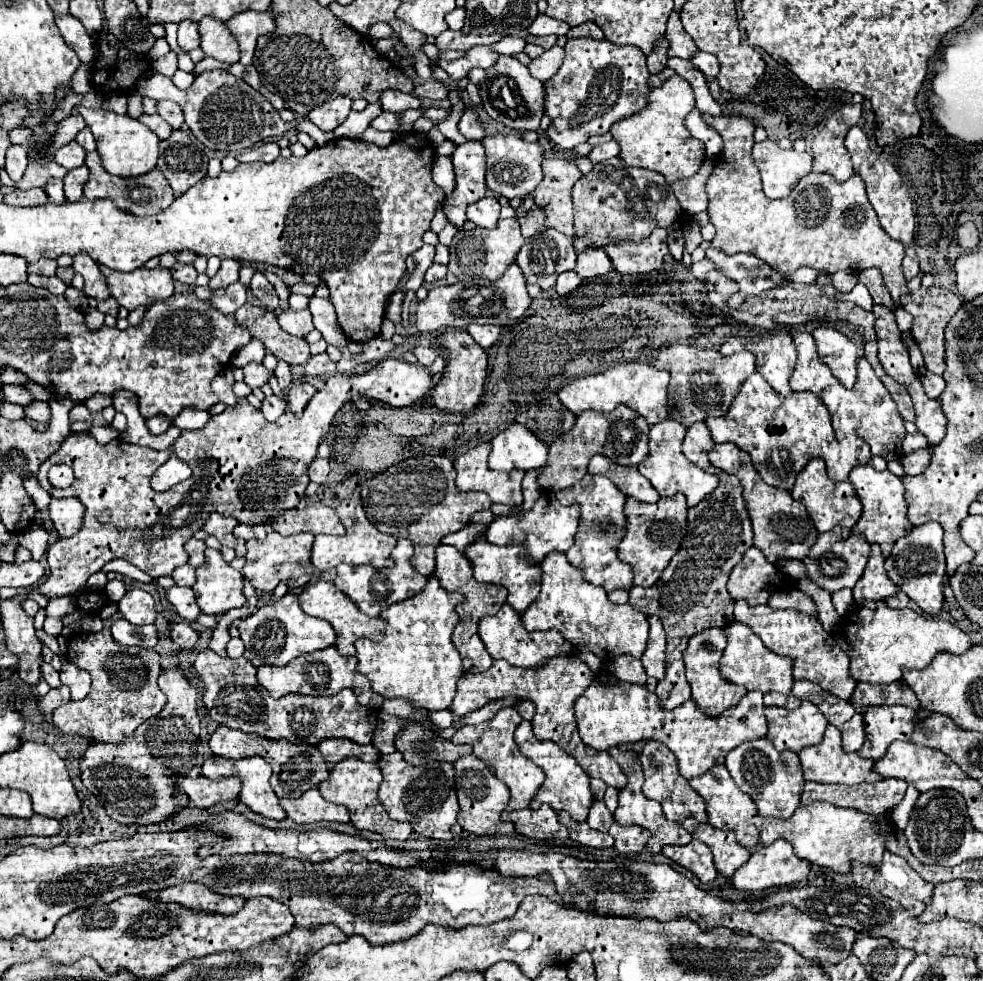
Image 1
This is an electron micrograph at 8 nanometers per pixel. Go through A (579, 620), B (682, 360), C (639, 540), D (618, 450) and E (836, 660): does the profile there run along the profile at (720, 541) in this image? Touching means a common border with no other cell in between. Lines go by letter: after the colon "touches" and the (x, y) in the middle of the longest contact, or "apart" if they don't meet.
A: touches (637, 609)
B: touches (695, 422)
C: touches (671, 559)
D: apart
E: touches (733, 611)

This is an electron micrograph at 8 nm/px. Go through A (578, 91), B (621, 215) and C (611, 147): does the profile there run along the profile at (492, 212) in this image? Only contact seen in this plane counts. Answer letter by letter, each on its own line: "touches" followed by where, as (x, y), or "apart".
A: apart
B: apart
C: apart

